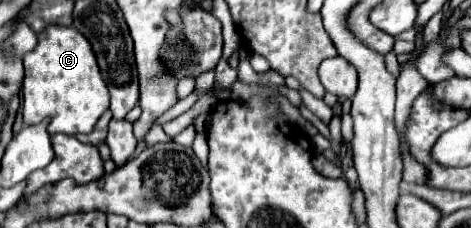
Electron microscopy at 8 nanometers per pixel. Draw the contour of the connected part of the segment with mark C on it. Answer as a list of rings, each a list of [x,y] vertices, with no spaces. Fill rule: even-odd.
[[[46,26],[38,34],[38,44],[24,56],[24,82],[22,82],[22,114],[24,124],[40,124],[44,118],[50,118],[48,132],[50,134],[88,134],[102,112],[108,108],[108,88],[100,76],[100,68],[96,64],[90,42],[74,30],[74,26]]]

